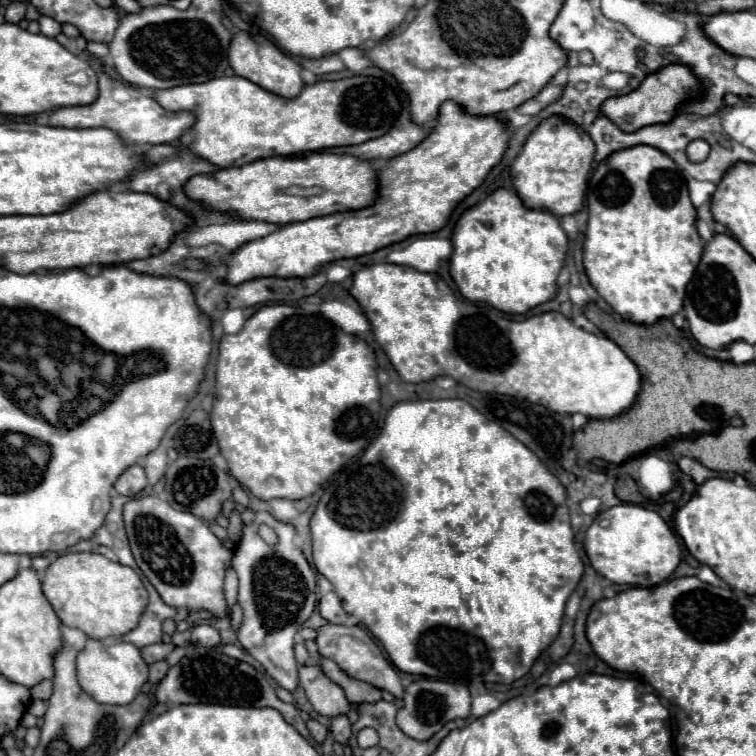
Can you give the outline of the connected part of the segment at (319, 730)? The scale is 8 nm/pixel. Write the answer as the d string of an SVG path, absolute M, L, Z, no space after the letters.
M309 719L309 721L307 721L307 727L309 727L309 731L311 731L311 735L313 735L313 739L315 739L317 743L323 743L323 741L325 741L325 737L327 737L327 727L325 727L325 725L321 725L321 723L315 721L315 719Z

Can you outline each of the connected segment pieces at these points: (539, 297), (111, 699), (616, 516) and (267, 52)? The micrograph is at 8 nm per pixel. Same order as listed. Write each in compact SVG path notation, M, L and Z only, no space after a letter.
M499 189L481 205L465 211L455 225L451 241L451 277L465 299L483 301L503 313L521 315L541 303L551 301L557 295L557 277L567 253L567 233L561 229L555 215L547 211L525 209L515 191Z
M87 639L85 647L77 655L77 679L85 693L95 701L107 705L129 705L147 681L147 663L143 661L139 649L127 641L95 641Z
M621 503L601 511L589 525L583 545L593 569L617 585L659 585L681 561L681 551L669 525L655 511L635 503Z
M239 31L233 35L233 41L229 45L229 65L233 67L235 75L245 77L245 79L261 85L263 89L267 89L275 95L287 97L287 99L297 97L305 85L301 79L301 65L293 57L283 53L275 43L265 43L265 45L257 43L247 31Z

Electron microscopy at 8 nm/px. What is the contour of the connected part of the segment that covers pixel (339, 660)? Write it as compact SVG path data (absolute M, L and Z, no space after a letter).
M327 623L323 627L317 629L317 637L315 637L317 649L323 657L335 661L349 677L371 683L377 689L385 689L395 697L403 697L403 685L401 679L397 675L397 671L393 669L393 665L383 657L383 651L379 649L379 645L373 641L373 637L361 629L361 627L347 627L347 625L333 625Z

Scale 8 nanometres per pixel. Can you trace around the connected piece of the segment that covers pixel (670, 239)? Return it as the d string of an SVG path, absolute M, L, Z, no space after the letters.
M649 145L617 151L595 167L589 179L587 203L589 223L583 243L583 265L597 293L631 323L651 325L679 313L685 289L703 255L703 239L695 227L697 215L687 195L687 181L675 161Z

